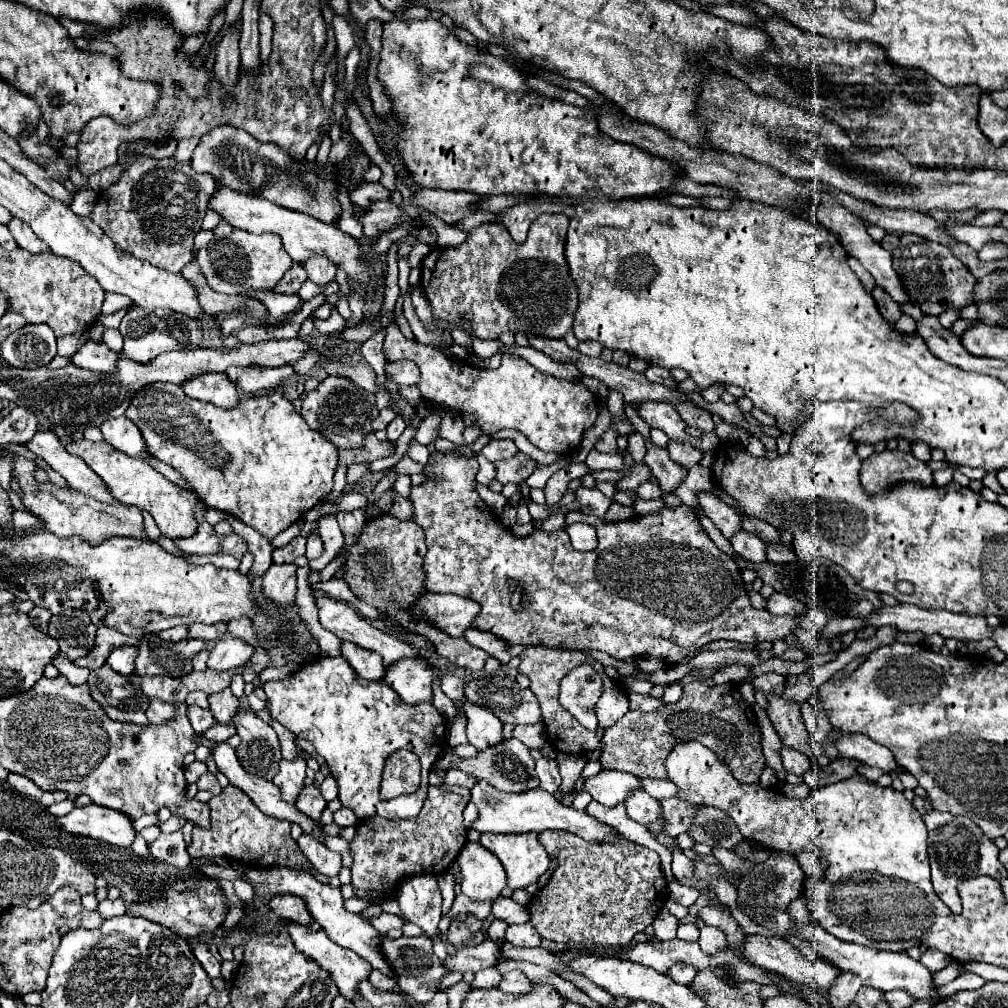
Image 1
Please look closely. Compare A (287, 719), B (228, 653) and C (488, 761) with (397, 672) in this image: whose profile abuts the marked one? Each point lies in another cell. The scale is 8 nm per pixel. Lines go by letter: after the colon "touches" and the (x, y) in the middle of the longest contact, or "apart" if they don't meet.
A: touches (402, 699)
B: apart
C: apart

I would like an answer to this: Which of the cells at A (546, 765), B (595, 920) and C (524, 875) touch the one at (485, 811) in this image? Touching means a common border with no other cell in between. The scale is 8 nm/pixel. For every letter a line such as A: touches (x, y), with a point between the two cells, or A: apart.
A: touches (546, 791)
B: touches (579, 836)
C: touches (510, 833)

